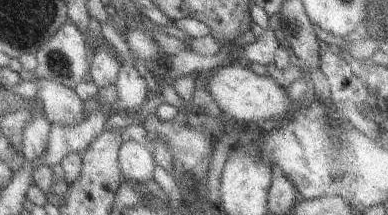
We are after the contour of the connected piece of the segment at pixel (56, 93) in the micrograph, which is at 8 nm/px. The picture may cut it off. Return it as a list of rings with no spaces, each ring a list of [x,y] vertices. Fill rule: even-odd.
[[[36,76],[38,94],[45,119],[52,124],[73,125],[83,121],[83,101],[77,89],[68,88],[53,80]]]

